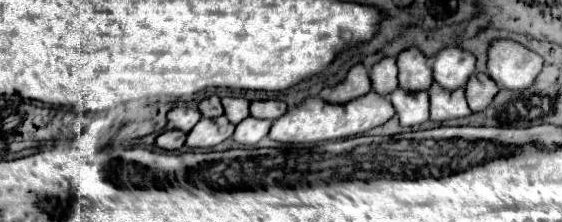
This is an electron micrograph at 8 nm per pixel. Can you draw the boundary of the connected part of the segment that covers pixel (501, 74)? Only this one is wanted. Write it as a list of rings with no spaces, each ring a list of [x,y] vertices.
[[[495,39],[487,51],[487,73],[501,89],[523,91],[539,75],[543,59],[511,39]]]

